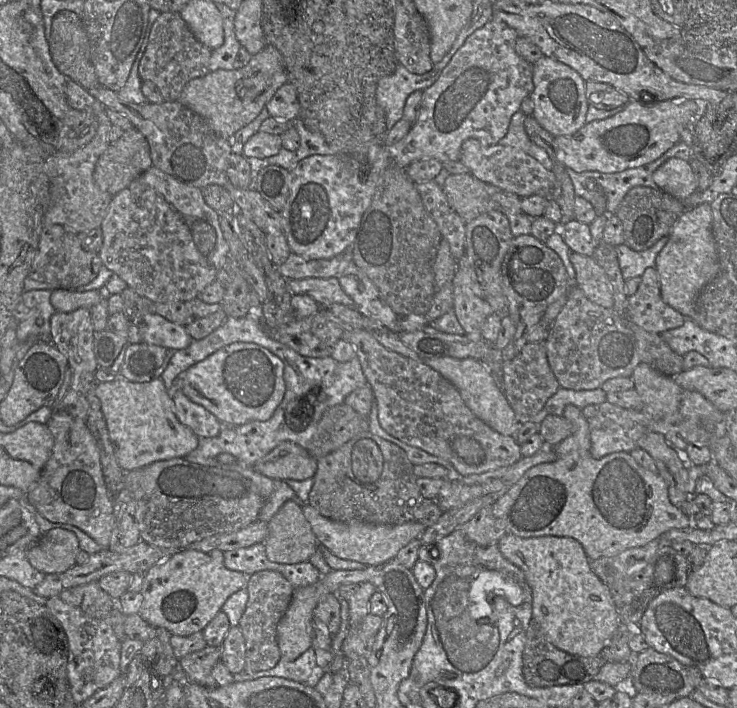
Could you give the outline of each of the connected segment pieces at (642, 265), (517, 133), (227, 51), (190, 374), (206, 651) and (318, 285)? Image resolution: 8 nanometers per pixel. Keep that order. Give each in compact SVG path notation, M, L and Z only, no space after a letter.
M668 236L662 237L644 251L634 251L624 244L617 246L619 267L624 280L641 277L647 268L655 267L656 257L667 242Z
M521 111L516 112L511 118L507 134L499 140L499 144L520 149L535 158L547 170L553 171L554 163L547 152L533 143L528 137L524 128L525 118L524 113Z
M215 3L223 21L223 44L212 50L209 59L208 71L219 70L232 71L234 60L241 48L234 32L234 19L236 10L233 10L222 3Z
M236 342L190 366L174 380L173 390L181 390L192 402L203 406L223 425L266 421L285 394L284 364L266 348L254 343Z
M209 646L190 653L179 660L179 665L184 670L189 682L205 687L216 687L216 681L212 676L213 666L221 661L222 647Z
M337 277L289 279L287 285L293 295L308 295L320 306L332 303L354 306L352 299L343 291Z

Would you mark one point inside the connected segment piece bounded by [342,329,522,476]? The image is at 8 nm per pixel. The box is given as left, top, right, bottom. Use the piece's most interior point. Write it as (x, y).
(417, 405)

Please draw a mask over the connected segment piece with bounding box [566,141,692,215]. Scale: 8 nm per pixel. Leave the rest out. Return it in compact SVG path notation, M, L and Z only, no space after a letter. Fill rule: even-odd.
M680 141L655 161L618 173L602 173L597 171L574 172L570 169L566 169L566 171L571 178L576 196L590 202L593 205L597 215L600 215L600 213L603 211L606 211L606 214L608 215L616 215L616 212L620 207L624 197L632 188L637 186L646 186L661 190L661 188L653 180L653 173L670 158L680 158L690 163L692 160L692 148L690 142ZM588 179L594 179L597 182L595 190L588 190L585 187L585 183Z

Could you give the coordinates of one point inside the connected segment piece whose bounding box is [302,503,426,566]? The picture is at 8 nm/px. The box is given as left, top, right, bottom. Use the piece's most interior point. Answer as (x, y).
(371, 544)

